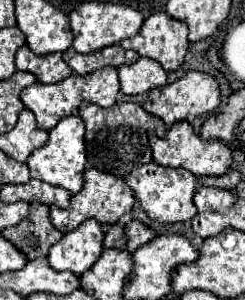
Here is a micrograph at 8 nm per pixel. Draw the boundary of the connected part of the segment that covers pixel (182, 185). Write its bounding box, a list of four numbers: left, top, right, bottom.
[126,162,196,224]

